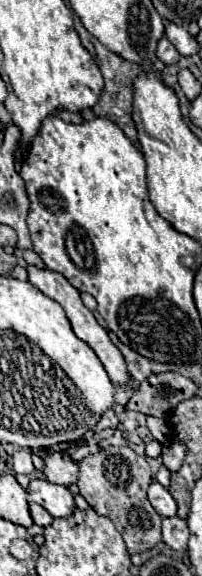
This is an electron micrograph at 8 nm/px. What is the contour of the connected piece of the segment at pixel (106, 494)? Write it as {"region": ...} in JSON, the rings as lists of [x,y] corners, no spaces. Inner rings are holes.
{"region":[[[107,446],[103,454],[91,454],[79,460],[79,492],[89,506],[109,518],[121,532],[129,554],[141,554],[161,542],[161,516],[151,508],[147,500],[147,488],[153,482],[147,460],[135,454],[129,446]],[[133,508],[133,510],[131,510]]]}

